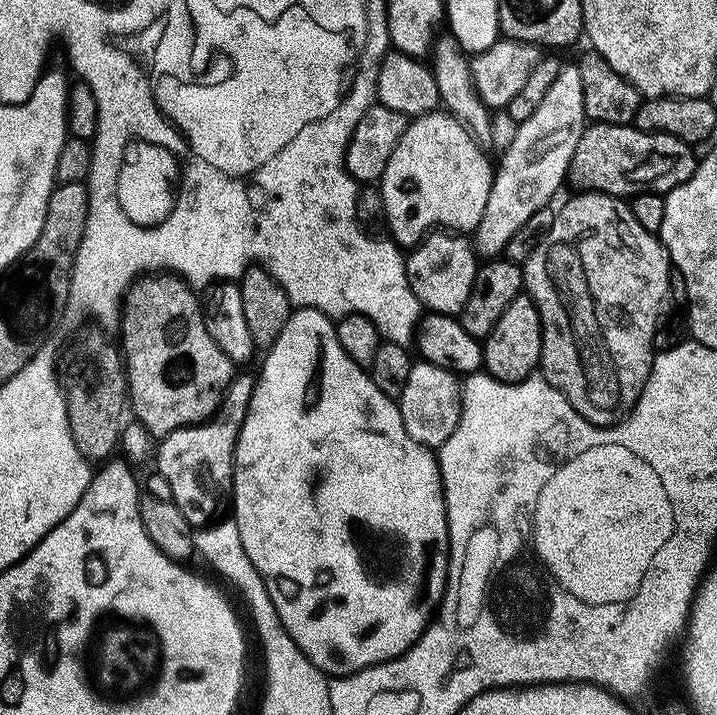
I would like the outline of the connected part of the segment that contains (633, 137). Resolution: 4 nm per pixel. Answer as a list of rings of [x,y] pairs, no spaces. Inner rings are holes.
[[[593,123],[578,142],[570,180],[580,187],[577,189],[621,198],[635,198],[646,192],[667,194],[694,178],[697,163],[693,145],[678,138],[643,132],[635,126]]]

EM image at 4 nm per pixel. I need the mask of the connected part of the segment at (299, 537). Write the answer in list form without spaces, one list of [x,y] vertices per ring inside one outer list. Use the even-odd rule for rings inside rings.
[[[301,308],[293,311],[292,317],[286,322],[286,330],[282,330],[278,342],[274,342],[274,346],[267,349],[265,356],[268,357],[264,360],[264,369],[258,372],[256,389],[248,407],[248,417],[242,426],[242,434],[236,443],[236,473],[234,474],[234,505],[236,504],[236,513],[234,513],[234,519],[238,524],[239,533],[242,534],[242,543],[250,556],[250,560],[265,580],[266,588],[269,591],[270,598],[273,599],[274,606],[277,607],[278,615],[282,618],[283,625],[286,626],[286,630],[289,631],[294,642],[298,644],[318,670],[327,673],[332,678],[343,678],[363,672],[365,668],[373,668],[375,664],[388,664],[391,660],[398,659],[399,656],[405,656],[422,639],[424,631],[428,629],[436,613],[439,612],[440,604],[443,602],[444,595],[448,589],[450,526],[448,525],[444,483],[442,482],[437,453],[433,449],[414,442],[414,438],[410,438],[410,434],[406,434],[406,422],[402,422],[399,403],[391,400],[386,394],[382,394],[382,390],[378,390],[378,386],[374,386],[371,375],[365,369],[358,367],[354,362],[354,358],[350,358],[350,354],[346,354],[346,350],[342,350],[342,342],[338,342],[338,334],[336,333],[336,324],[333,317],[322,314],[313,308]]]

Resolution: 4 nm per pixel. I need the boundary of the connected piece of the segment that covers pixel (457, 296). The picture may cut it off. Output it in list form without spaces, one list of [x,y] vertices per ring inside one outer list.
[[[447,230],[433,231],[424,237],[421,244],[417,244],[415,248],[411,249],[406,263],[410,290],[414,290],[418,302],[429,313],[458,318],[466,310],[466,302],[470,302],[470,294],[474,291],[474,278],[478,278],[482,267],[473,241],[467,235],[453,234]]]

